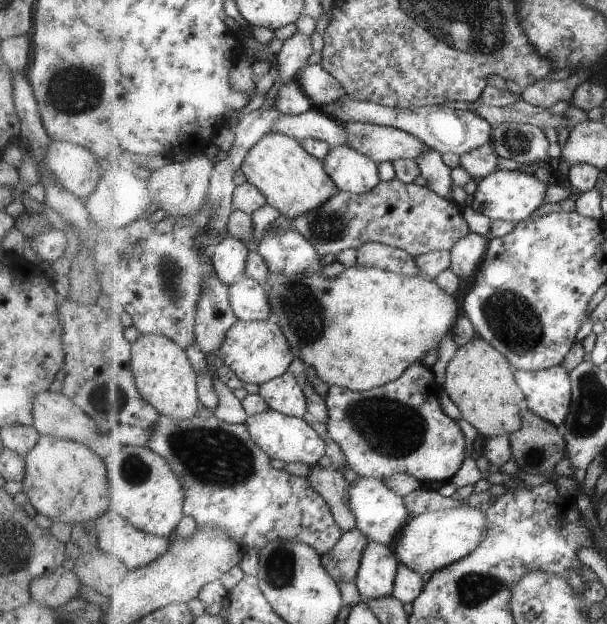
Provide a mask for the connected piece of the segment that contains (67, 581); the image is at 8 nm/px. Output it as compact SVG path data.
M58 566L47 576L34 577L28 585L28 592L31 601L50 608L59 608L78 596L80 585L72 571Z

